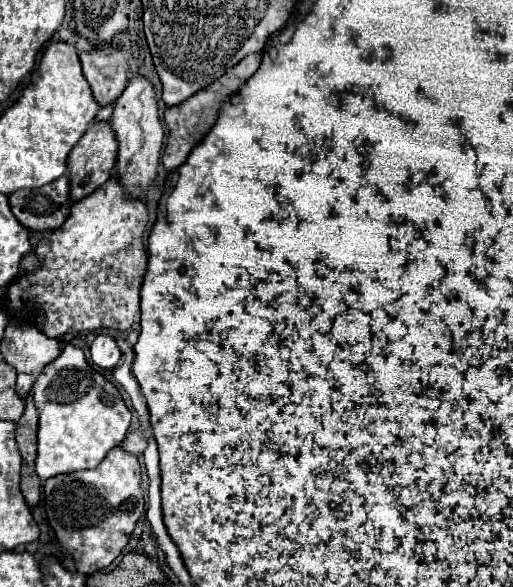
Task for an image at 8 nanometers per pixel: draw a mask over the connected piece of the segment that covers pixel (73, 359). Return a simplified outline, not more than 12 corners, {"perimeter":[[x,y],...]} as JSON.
{"perimeter":[[65,344],[31,396],[41,480],[123,442],[119,390]]}

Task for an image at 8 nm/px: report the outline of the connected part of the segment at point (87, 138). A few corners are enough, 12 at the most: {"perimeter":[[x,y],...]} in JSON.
{"perimeter":[[93,122],[69,152],[69,200],[111,178],[117,140]]}

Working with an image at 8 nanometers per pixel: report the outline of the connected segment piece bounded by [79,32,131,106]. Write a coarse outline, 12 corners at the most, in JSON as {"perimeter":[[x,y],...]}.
{"perimeter":[[129,32],[121,50],[79,52],[83,76],[99,106],[127,86]]}

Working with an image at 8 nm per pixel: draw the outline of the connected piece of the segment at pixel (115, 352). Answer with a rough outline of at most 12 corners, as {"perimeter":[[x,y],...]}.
{"perimeter":[[99,334],[91,344],[91,360],[113,370],[121,350],[109,334]]}

